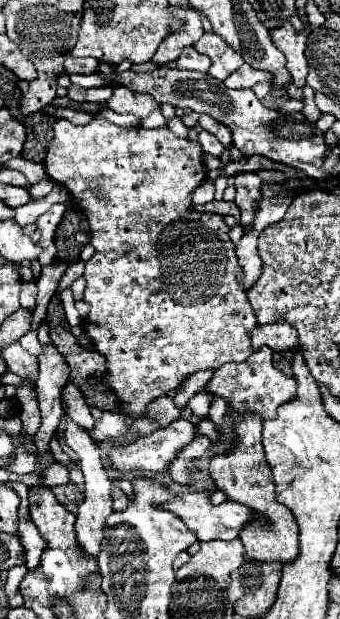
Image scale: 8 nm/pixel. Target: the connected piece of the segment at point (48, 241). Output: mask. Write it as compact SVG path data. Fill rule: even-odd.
M54 204L48 212L44 212L38 220L36 220L36 228L38 232L42 234L40 236L40 246L44 248L42 254L38 256L40 264L44 266L44 262L52 262L54 256L56 256L56 246L54 246L54 234L56 234L56 228L64 216L64 210L66 206L64 204Z

